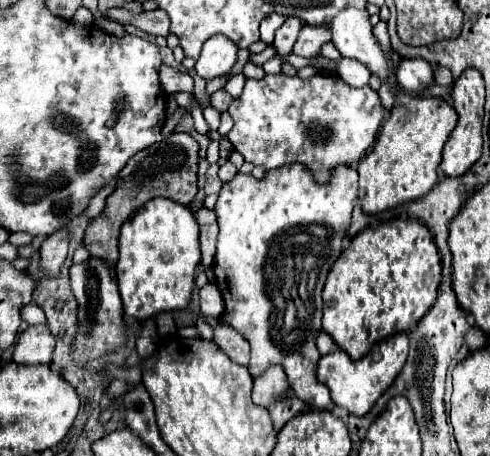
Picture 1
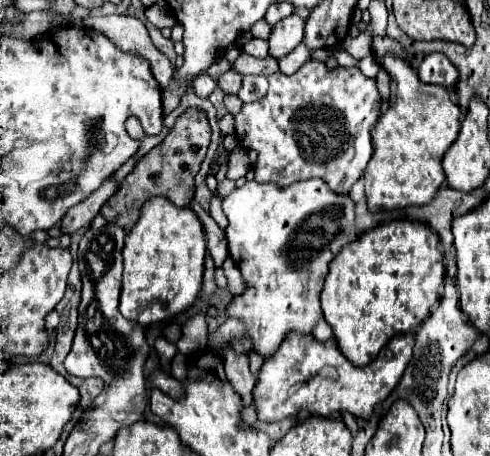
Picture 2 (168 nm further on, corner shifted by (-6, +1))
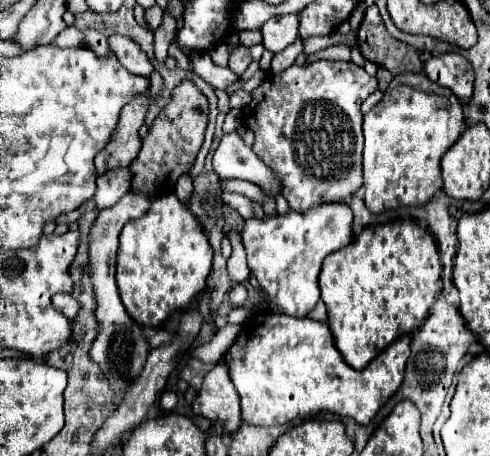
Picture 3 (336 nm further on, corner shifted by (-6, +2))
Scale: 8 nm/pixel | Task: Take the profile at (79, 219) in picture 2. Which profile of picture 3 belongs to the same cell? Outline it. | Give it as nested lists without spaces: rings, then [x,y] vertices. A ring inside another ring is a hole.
[[[145,96],[143,100],[133,100],[131,104],[127,104],[121,112],[121,120],[119,126],[113,134],[113,140],[109,142],[109,146],[99,152],[95,156],[95,168],[97,168],[97,178],[101,174],[105,174],[107,170],[115,170],[115,168],[127,168],[133,164],[133,160],[137,158],[139,150],[141,150],[141,136],[139,136],[139,128],[145,120],[145,110],[147,110],[149,98]]]

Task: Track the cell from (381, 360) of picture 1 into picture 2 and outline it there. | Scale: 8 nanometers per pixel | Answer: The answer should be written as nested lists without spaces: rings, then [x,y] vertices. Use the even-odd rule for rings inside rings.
[[[287,333],[283,345],[279,345],[279,349],[271,357],[265,357],[259,369],[257,383],[253,387],[253,405],[257,411],[257,419],[263,423],[271,423],[271,421],[295,417],[299,411],[309,411],[311,415],[321,415],[321,417],[329,417],[331,413],[339,413],[339,411],[349,411],[351,415],[359,419],[369,419],[373,413],[373,407],[381,403],[399,383],[411,359],[413,345],[415,345],[415,337],[411,333],[393,337],[369,365],[355,367],[337,349],[335,339],[317,341],[315,337],[303,337],[303,333]]]

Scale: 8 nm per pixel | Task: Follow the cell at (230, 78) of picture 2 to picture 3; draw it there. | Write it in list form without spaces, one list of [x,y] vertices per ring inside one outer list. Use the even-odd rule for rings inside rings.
[[[239,48],[239,50],[233,50],[233,52],[231,52],[229,70],[231,70],[233,74],[237,74],[237,78],[243,76],[243,72],[247,70],[249,64],[251,64],[251,56],[249,56],[247,48]]]

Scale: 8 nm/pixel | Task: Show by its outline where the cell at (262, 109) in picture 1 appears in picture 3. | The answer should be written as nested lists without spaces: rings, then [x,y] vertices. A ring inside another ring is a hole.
[[[315,60],[305,66],[291,66],[281,74],[267,78],[251,92],[251,102],[243,110],[247,128],[255,134],[253,152],[273,170],[281,182],[281,192],[293,210],[307,210],[321,202],[347,200],[363,184],[361,154],[363,154],[363,114],[361,104],[377,90],[377,78],[369,76],[353,62]]]

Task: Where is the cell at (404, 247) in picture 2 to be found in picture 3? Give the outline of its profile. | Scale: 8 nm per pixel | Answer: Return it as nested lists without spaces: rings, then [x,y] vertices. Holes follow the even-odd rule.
[[[399,220],[365,228],[347,248],[327,256],[319,276],[321,300],[327,306],[329,328],[343,360],[347,360],[351,368],[363,370],[379,352],[383,352],[383,348],[387,348],[387,344],[415,330],[427,318],[429,308],[441,292],[441,272],[443,266],[435,238],[427,228],[413,220]]]

